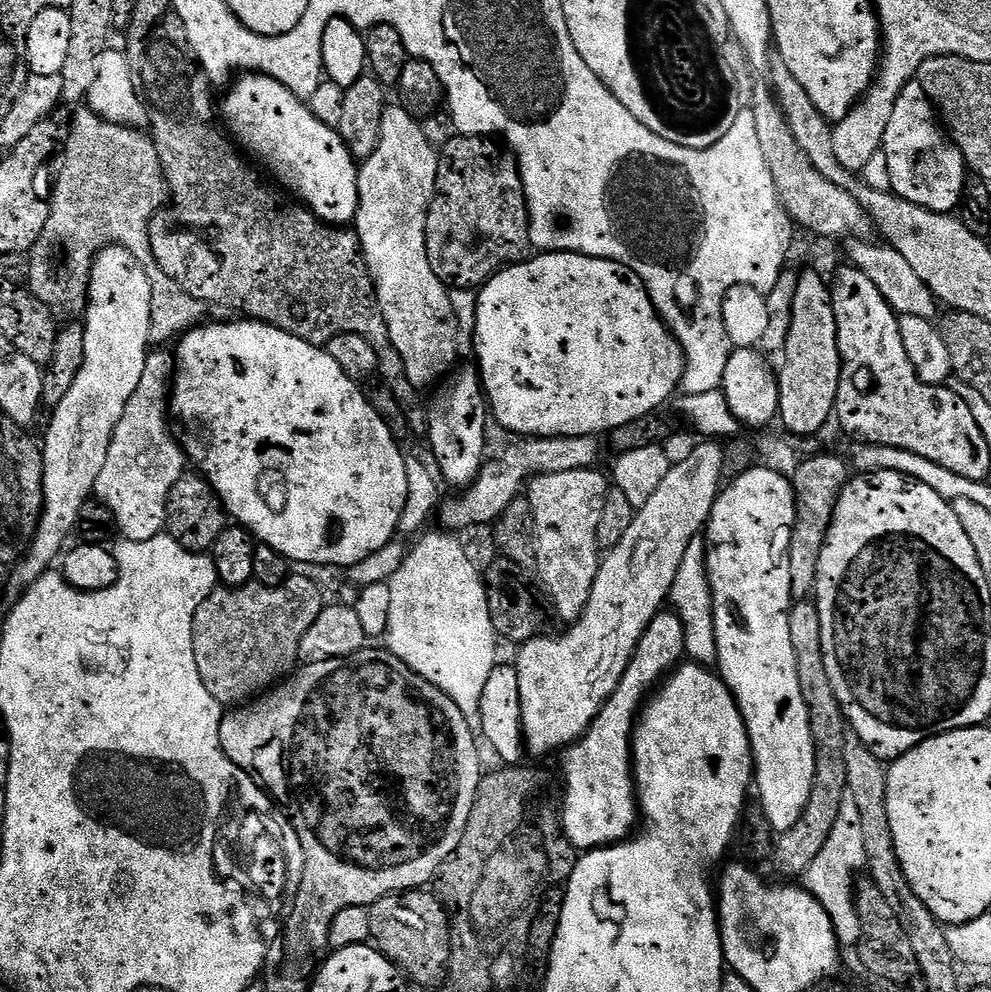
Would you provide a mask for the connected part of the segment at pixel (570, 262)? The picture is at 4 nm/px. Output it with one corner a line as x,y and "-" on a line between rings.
540,252
520,264
510,264
500,269
496,275
479,289
476,297
476,360
480,374
480,383
484,385
484,394
490,409
490,416
508,432
517,432
520,438
538,436
595,436
608,434
613,428
625,426
634,419
655,413
660,407
671,401
680,388
680,379
684,376
684,351
672,337
664,321
660,319
644,283
629,270
613,260
603,260
593,256
583,256
577,252

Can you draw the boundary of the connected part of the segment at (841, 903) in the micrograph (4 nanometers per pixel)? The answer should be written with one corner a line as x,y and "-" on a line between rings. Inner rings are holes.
846,797
842,802
842,810
838,810
838,822
834,822
834,830
830,830
830,838
826,838
826,846
818,853
818,858
810,862
802,877
803,887
820,903
822,910
830,914
830,922
834,926
834,934
841,945
859,945
860,919
856,909
856,893
854,885
858,879
856,871
866,865
866,849
862,847
862,821
858,815
858,806
854,806
854,798

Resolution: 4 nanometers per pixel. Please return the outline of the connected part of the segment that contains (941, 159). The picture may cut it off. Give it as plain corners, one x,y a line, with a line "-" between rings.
908,84
898,94
890,126
886,126
882,151
890,166
891,191
896,195
932,212
952,214
959,209
966,179
964,156
946,135
936,109
920,84

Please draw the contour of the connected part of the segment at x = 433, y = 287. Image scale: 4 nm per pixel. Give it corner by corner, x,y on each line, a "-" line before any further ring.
401,106
385,107
378,146
358,168
358,210
354,231
360,239
360,250
376,287
378,306
382,310
382,318
386,318
386,330
390,330
390,342
394,342
394,350
402,354
403,376
413,389
431,389
457,367
456,351
460,348
462,337
450,306
450,291
438,274
430,270
430,258
426,254
426,218
432,197
436,195
440,158
420,124
423,123

